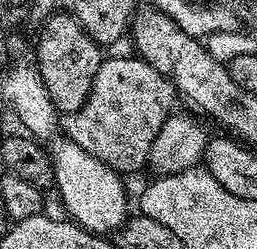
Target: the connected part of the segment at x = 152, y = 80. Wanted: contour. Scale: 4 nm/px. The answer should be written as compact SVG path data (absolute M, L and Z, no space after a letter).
M108 56L99 65L87 101L62 118L62 132L77 147L112 169L135 169L146 162L153 139L169 116L169 109L163 106L163 96L172 89L172 82L142 57Z

